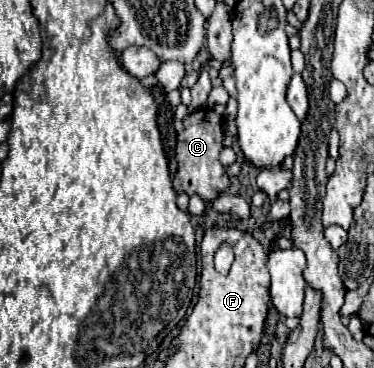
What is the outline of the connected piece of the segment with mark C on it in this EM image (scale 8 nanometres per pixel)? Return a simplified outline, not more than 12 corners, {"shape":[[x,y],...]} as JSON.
{"shape":[[202,107],[177,135],[177,194],[210,203],[230,185],[222,117]]}

